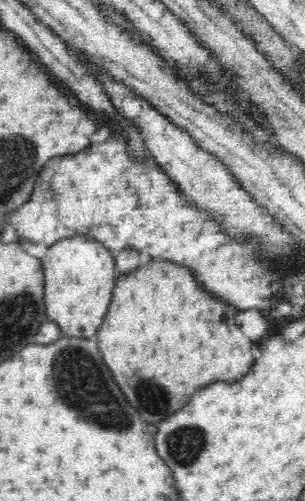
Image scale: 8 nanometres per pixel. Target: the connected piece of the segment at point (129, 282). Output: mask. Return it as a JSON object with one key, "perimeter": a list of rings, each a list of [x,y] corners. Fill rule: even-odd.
{"perimeter":[[[151,257],[150,261],[146,265],[139,265],[134,268],[130,273],[117,276],[116,286],[113,291],[112,301],[108,308],[108,313],[104,316],[104,321],[98,328],[96,338],[100,353],[104,355],[104,361],[106,365],[112,369],[118,385],[122,387],[122,391],[126,393],[128,401],[140,411],[140,413],[150,413],[150,415],[144,415],[146,421],[150,423],[158,423],[162,421],[164,417],[180,411],[188,401],[190,397],[200,389],[200,387],[206,387],[210,383],[216,383],[217,381],[233,382],[243,378],[250,368],[254,365],[254,353],[252,353],[253,341],[246,337],[243,329],[238,322],[240,310],[236,306],[231,306],[224,298],[219,298],[216,294],[208,291],[204,286],[200,284],[198,278],[196,278],[195,270],[185,265],[177,264],[173,261],[168,261],[164,258]]]}

